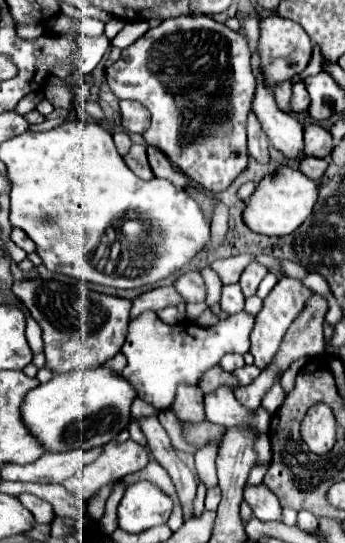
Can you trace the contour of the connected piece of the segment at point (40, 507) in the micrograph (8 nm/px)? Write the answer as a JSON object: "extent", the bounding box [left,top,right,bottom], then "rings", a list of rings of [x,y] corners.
{"extent":[17,493,55,523],"rings":[[[21,493],[17,499],[21,501],[23,507],[27,507],[33,513],[37,523],[51,523],[53,521],[53,517],[55,517],[53,515],[53,507],[47,501],[43,501],[39,497],[33,497],[29,493]]]}

